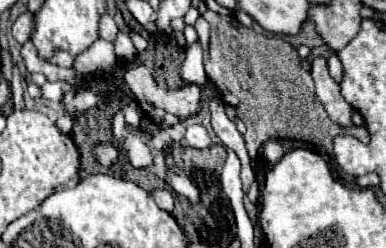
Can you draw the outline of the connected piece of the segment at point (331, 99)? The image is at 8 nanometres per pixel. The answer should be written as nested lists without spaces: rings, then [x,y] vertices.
[[[315,58],[313,60],[313,68],[311,68],[311,76],[315,82],[315,94],[321,100],[325,112],[329,114],[329,118],[343,126],[343,128],[351,128],[355,126],[351,116],[353,116],[353,106],[343,98],[339,84],[329,76],[327,70],[327,62],[323,58]]]

